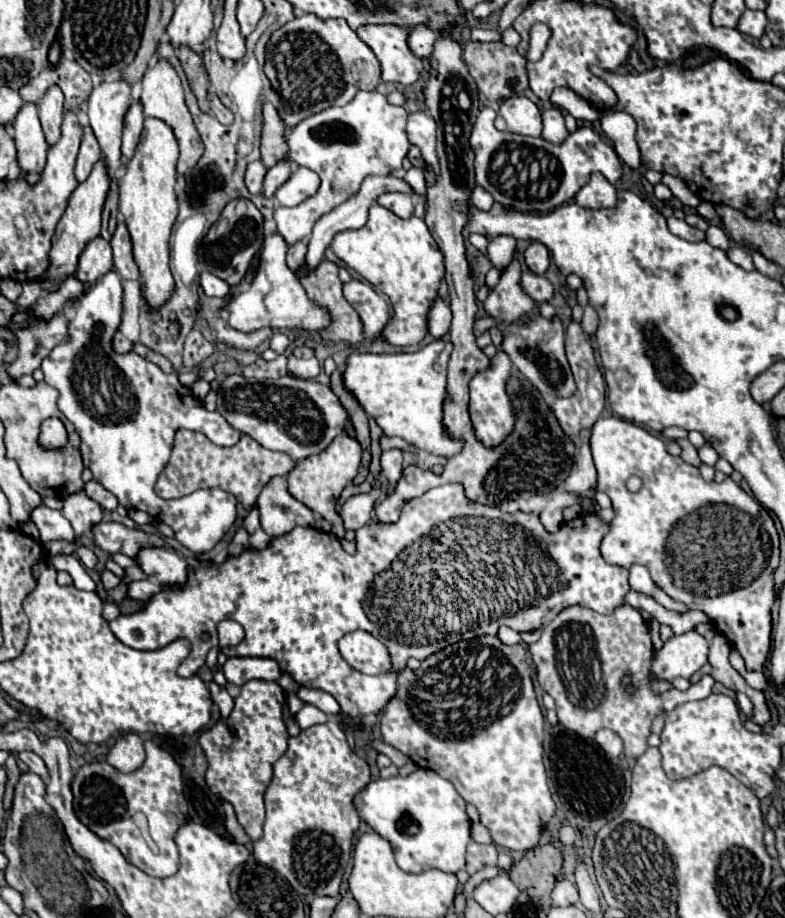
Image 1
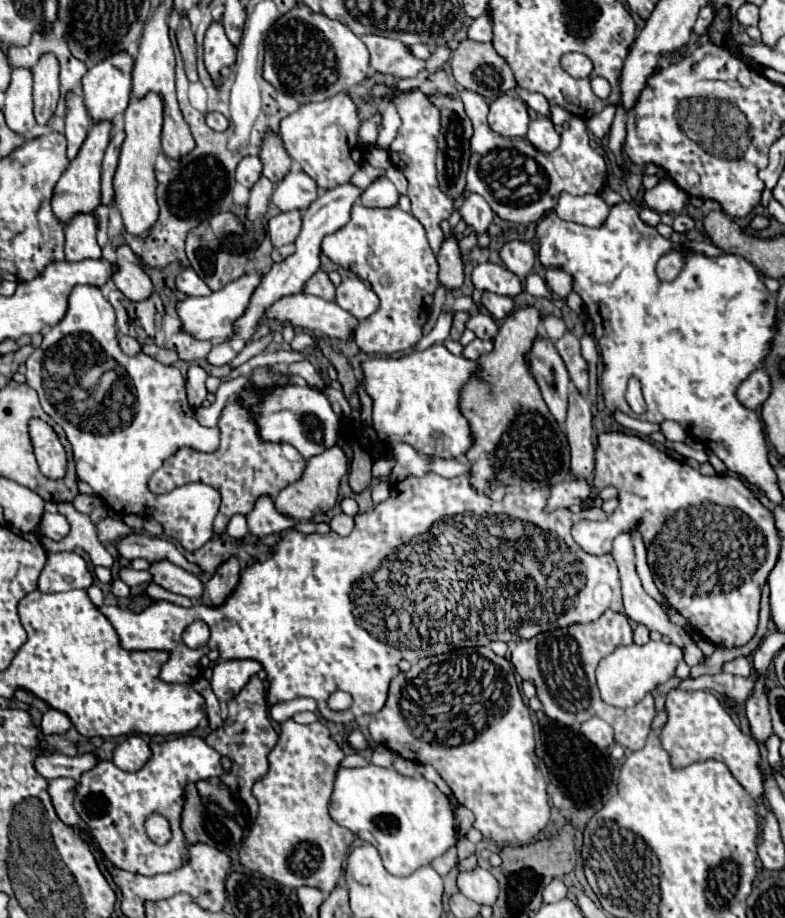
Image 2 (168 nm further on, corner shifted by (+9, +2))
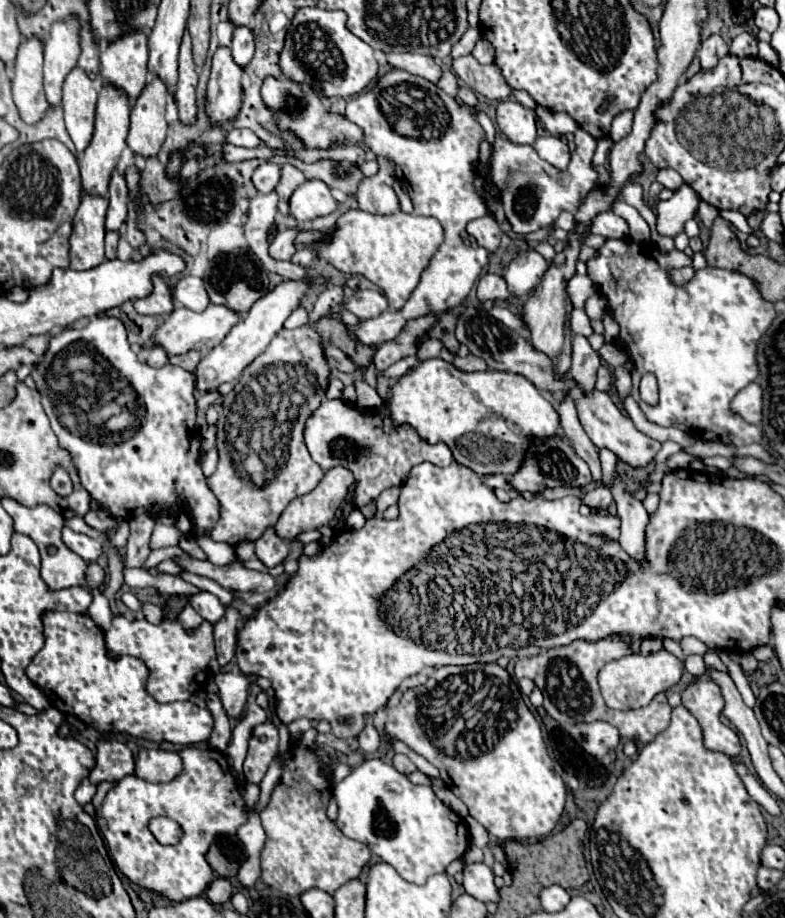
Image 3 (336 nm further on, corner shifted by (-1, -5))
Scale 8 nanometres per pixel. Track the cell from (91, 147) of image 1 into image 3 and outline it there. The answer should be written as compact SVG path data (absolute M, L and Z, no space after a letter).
M73 68L69 76L65 78L63 86L63 112L65 112L65 124L67 132L77 148L77 154L89 146L89 138L93 138L93 110L97 104L97 90L93 88L93 82L87 78L87 74L81 68Z

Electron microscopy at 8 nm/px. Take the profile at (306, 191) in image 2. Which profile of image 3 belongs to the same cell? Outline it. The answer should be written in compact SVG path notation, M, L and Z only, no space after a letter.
M307 180L293 192L289 200L289 208L291 208L291 216L297 222L307 222L335 212L337 202L331 196L327 184L323 184L321 180Z

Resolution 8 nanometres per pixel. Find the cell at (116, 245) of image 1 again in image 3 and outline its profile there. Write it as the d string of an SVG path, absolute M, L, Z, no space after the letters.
M153 278L153 294L149 298L133 300L133 306L139 314L169 314L173 310L173 300L167 284L161 278Z

